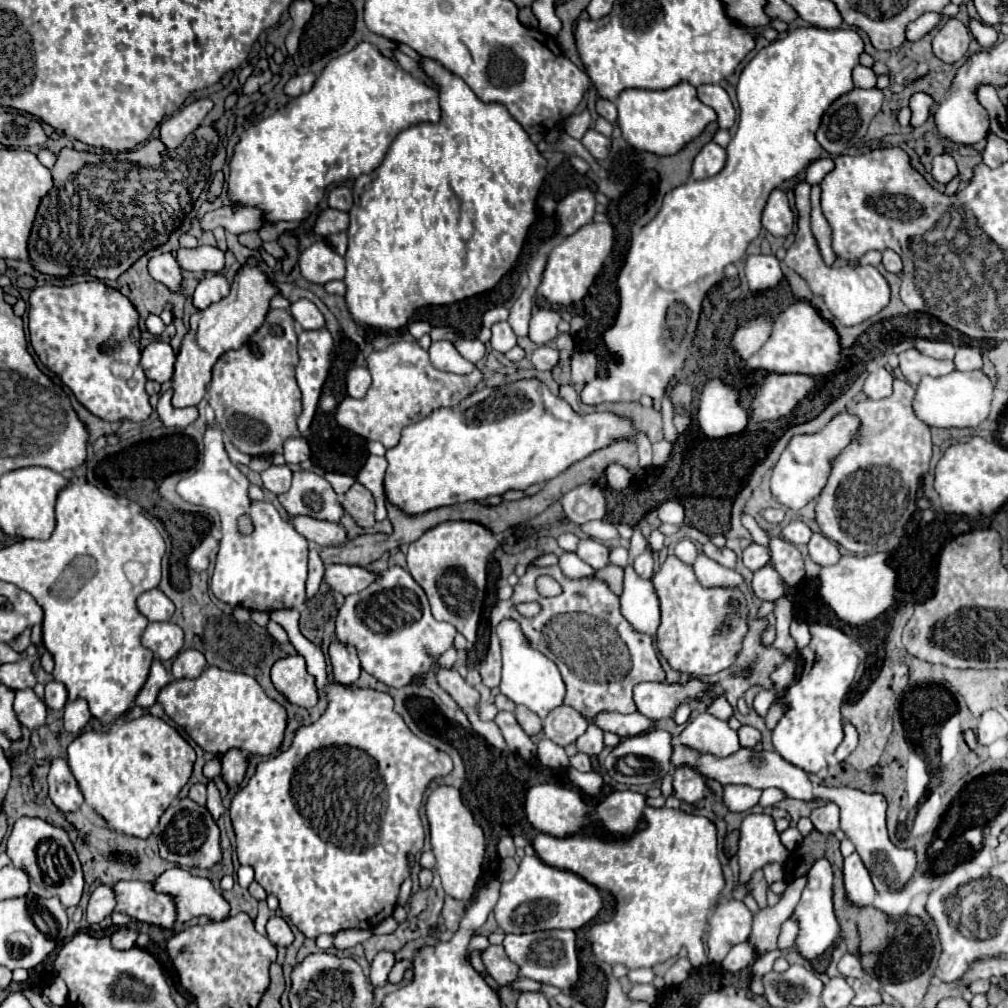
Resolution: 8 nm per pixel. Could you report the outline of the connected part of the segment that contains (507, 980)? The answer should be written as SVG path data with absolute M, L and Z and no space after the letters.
M490 946L490 948L486 950L486 954L488 954L488 952L494 952L494 962L486 962L486 960L484 960L488 974L490 974L500 986L510 986L510 984L514 984L514 982L520 978L520 970L518 970L518 966L506 956L504 948L502 948L502 946Z

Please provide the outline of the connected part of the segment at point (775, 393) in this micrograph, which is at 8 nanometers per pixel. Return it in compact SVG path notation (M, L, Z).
M768 374L752 402L754 420L776 420L786 416L814 386L812 376Z

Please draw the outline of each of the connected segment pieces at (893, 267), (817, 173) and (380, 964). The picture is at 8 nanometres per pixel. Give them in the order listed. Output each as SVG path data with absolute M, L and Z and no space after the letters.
M886 250L886 252L882 254L882 264L884 264L884 268L886 268L888 272L892 272L892 274L900 274L900 272L902 272L902 260L900 260L900 256L898 256L896 252L892 252L892 250Z
M822 158L822 160L814 160L808 168L806 168L806 180L808 184L818 184L822 182L822 178L834 168L834 162L830 158Z
M380 952L376 954L370 970L370 982L374 988L382 988L388 984L388 972L394 964L394 954L392 952Z

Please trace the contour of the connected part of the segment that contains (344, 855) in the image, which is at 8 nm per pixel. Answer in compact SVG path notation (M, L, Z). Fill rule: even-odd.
M276 610L270 614L270 618L274 622L278 622L288 638L290 644L296 648L296 652L300 656L304 656L306 660L306 670L310 674L314 674L316 678L316 686L318 690L322 690L328 696L328 708L326 712L318 718L318 722L310 724L310 726L300 726L300 730L296 730L296 736L292 740L292 746L286 752L280 752L276 756L272 756L270 760L264 760L258 764L256 774L248 780L248 784L244 788L240 788L230 804L230 818L232 818L232 826L234 826L234 834L236 834L236 856L240 864L248 864L254 868L256 872L256 882L270 894L274 894L280 900L280 912L282 916L290 918L292 924L306 936L306 938L318 938L320 934L328 932L328 934L336 934L340 930L346 928L366 928L372 930L376 924L380 924L384 918L392 916L392 910L396 906L396 898L398 898L398 890L402 880L410 874L408 862L406 862L406 854L412 852L420 852L424 846L424 826L422 826L422 818L420 818L420 806L422 806L422 798L426 788L438 780L444 778L446 774L452 772L450 766L450 756L446 752L436 750L434 746L430 746L428 742L416 738L408 726L404 724L404 720L394 714L394 698L386 692L376 692L376 690L368 690L368 688L352 688L352 686L342 686L338 682L328 684L326 680L326 660L324 654L320 650L320 646L312 644L310 640L306 640L298 628L298 610ZM380 794L386 794L386 808L380 808Z

